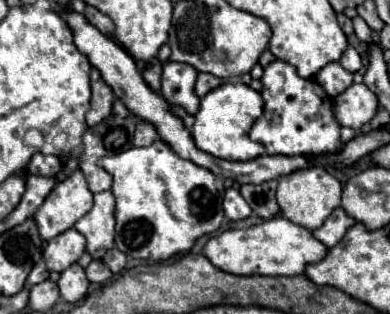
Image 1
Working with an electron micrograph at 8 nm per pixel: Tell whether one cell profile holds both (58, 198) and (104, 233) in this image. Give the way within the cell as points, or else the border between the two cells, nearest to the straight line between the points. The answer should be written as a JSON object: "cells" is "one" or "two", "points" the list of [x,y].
{"cells":"two","points":[[74,227],[74,224],[84,214],[90,212],[93,206],[93,193]]}

